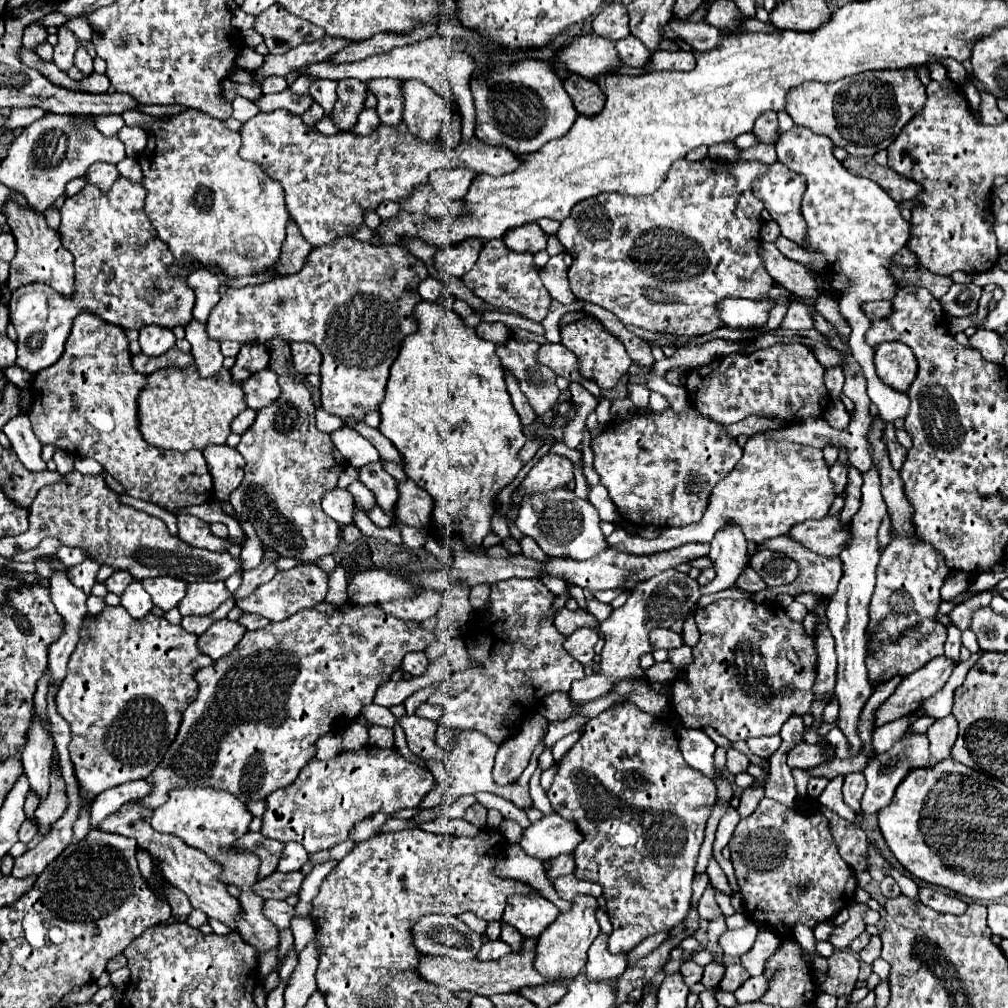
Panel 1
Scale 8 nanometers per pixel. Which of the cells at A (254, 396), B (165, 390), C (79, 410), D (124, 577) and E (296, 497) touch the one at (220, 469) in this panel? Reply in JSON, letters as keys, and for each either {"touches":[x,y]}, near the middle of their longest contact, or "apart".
{"A":"apart","B":{"touches":[214,444]},"C":{"touches":[209,473]},"D":"apart","E":{"touches":[243,472]}}

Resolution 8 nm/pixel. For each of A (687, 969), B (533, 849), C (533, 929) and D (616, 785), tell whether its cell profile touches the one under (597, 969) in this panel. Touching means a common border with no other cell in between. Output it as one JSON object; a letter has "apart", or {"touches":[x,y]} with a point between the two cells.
{"A":"apart","B":"apart","C":"apart","D":{"touches":[610,951]}}

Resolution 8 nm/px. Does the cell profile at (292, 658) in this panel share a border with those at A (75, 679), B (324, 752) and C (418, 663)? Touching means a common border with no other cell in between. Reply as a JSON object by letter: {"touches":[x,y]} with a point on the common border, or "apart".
{"A":{"touches":[181,716]},"B":{"touches":[323,735]},"C":{"touches":[408,653]}}

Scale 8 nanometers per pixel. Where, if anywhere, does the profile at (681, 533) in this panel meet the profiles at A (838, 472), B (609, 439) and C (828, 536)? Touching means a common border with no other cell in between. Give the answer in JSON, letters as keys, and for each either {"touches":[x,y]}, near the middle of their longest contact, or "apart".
{"A":{"touches":[831,481]},"B":{"touches":[709,496]},"C":{"touches":[804,521]}}

